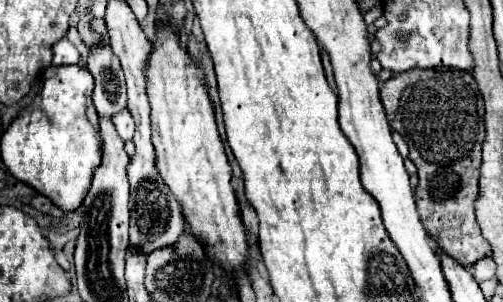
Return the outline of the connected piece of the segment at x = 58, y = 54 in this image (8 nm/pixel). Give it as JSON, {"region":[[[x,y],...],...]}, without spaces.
{"region":[[[61,38],[55,46],[53,46],[53,64],[61,66],[61,64],[77,64],[80,61],[80,54],[77,48],[67,40]]]}

